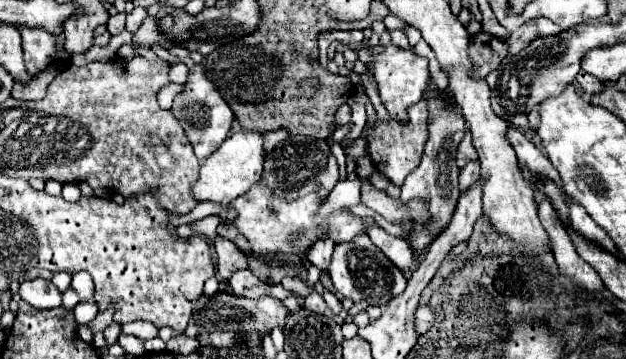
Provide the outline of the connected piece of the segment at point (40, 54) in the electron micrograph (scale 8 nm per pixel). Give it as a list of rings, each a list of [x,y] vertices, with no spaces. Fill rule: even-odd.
[[[16,25],[22,35],[24,61],[32,75],[38,75],[52,61],[56,61],[56,37],[42,27],[26,27]]]

